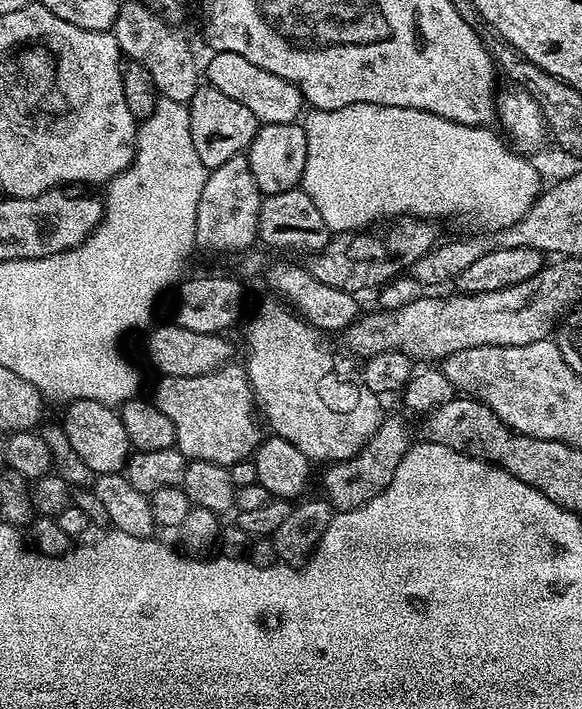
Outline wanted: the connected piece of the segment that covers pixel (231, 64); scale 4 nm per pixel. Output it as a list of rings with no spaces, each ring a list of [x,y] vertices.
[[[218,52],[211,58],[208,72],[206,68],[207,83],[234,98],[234,102],[242,102],[242,106],[246,106],[260,124],[295,124],[301,119],[306,101],[297,88],[286,82],[286,78],[278,78],[278,74],[262,70],[262,66],[254,66],[254,62],[242,58],[242,54]]]

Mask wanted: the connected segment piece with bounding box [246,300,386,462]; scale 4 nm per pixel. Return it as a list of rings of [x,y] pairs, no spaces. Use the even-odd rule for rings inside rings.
[[[276,300],[266,301],[265,304],[261,306],[260,313],[248,324],[248,364],[246,363],[248,383],[252,385],[252,390],[259,407],[266,417],[267,427],[269,424],[269,426],[272,427],[271,431],[275,433],[275,435],[281,436],[286,442],[290,442],[294,446],[298,446],[298,450],[302,450],[302,454],[306,454],[309,461],[326,460],[325,462],[337,462],[348,460],[352,456],[357,455],[363,447],[366,446],[371,436],[379,430],[381,421],[384,420],[386,416],[386,412],[380,409],[380,404],[382,404],[381,397],[375,396],[363,382],[356,381],[355,384],[352,380],[343,380],[343,378],[336,373],[335,358],[323,348],[323,338],[325,337],[322,335],[320,329],[316,328],[313,324],[309,324],[304,316],[290,310],[287,303],[284,304],[279,304]]]

